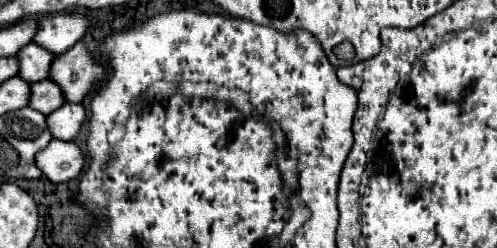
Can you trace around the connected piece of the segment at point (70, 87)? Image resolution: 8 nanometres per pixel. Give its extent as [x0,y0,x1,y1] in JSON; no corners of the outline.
[49,43,101,103]

